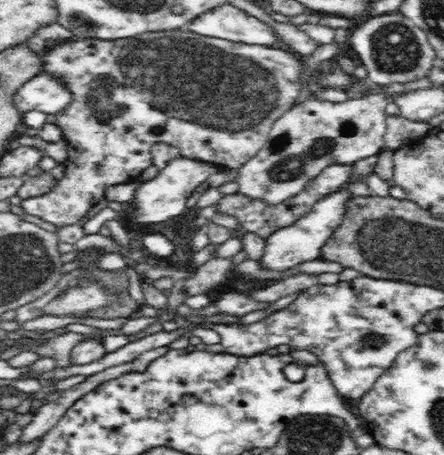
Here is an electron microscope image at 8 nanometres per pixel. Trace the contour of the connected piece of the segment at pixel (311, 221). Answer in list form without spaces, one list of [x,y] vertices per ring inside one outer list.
[[[344,190],[326,196],[314,204],[310,214],[300,218],[293,225],[279,228],[265,238],[264,254],[257,260],[263,272],[290,272],[300,263],[320,258],[320,249],[337,228],[345,213],[345,200],[350,193]]]

